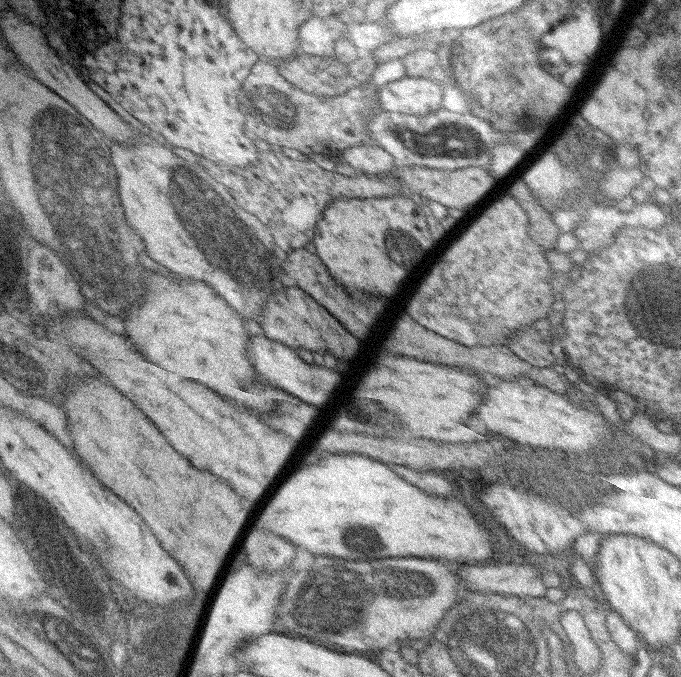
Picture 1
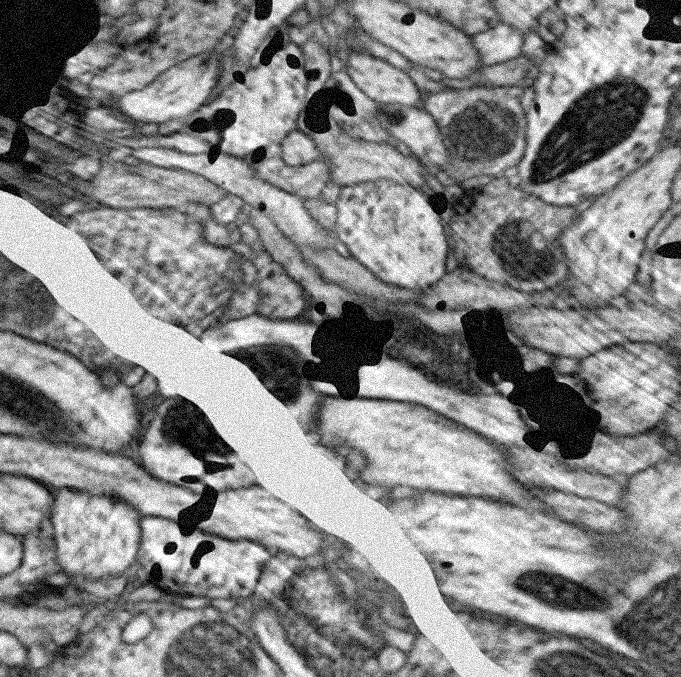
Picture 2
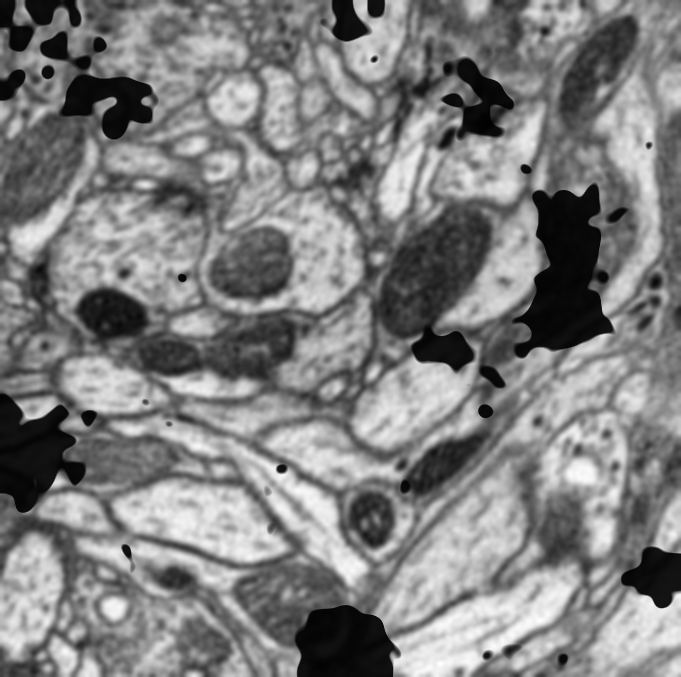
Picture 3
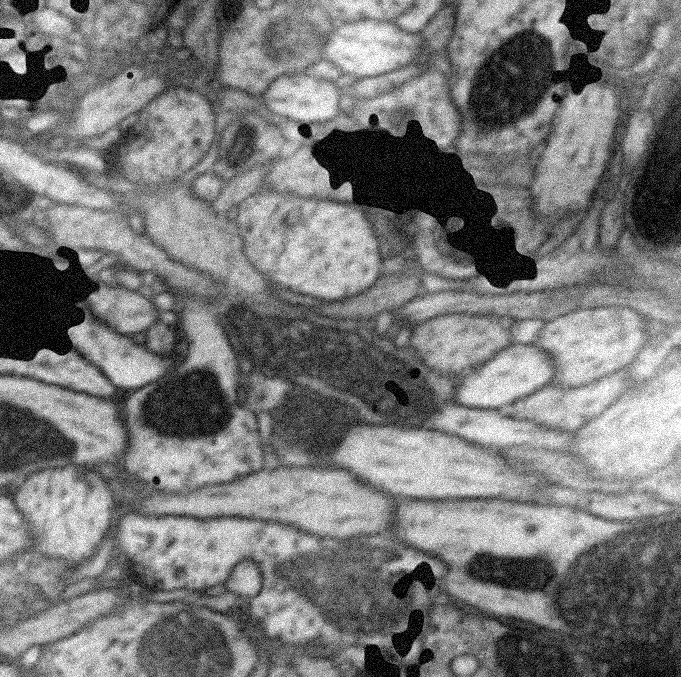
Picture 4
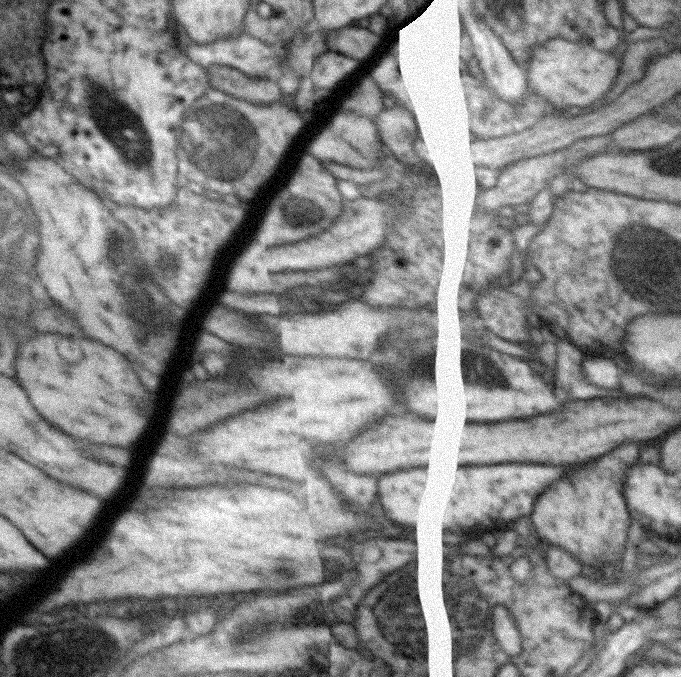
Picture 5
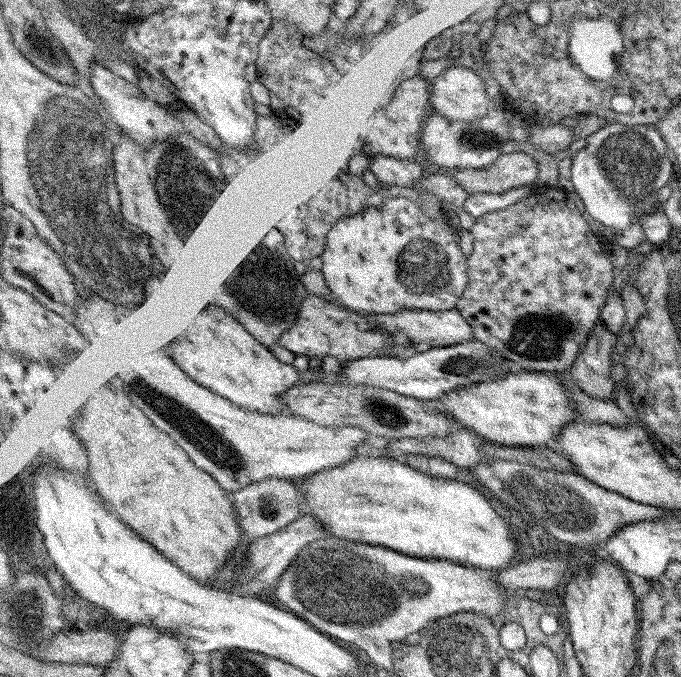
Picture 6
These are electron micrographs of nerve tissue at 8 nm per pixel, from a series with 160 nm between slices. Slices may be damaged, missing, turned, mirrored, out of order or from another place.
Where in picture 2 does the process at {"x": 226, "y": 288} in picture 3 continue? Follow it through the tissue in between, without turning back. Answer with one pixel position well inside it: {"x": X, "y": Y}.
{"x": 401, "y": 234}

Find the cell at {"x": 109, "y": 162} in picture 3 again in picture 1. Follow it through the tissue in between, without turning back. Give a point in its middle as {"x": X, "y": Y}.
{"x": 455, "y": 190}

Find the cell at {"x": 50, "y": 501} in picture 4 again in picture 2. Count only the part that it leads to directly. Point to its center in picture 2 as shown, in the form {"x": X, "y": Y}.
{"x": 93, "y": 537}

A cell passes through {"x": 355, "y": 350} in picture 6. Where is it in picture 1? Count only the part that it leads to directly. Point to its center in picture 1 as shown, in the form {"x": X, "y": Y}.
{"x": 296, "y": 318}

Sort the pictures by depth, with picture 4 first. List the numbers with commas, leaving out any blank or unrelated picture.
4, 2, 5, 1, 6, 3

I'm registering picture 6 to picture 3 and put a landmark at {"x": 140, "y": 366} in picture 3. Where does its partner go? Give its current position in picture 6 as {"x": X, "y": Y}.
{"x": 525, "y": 381}

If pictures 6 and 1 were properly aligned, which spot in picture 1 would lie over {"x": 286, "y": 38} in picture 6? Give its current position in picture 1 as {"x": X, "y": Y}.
{"x": 275, "y": 95}

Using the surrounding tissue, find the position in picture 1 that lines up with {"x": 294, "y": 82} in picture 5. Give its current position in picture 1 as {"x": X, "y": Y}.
{"x": 343, "y": 60}

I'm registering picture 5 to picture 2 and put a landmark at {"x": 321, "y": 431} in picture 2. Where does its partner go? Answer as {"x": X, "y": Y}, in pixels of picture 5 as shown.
{"x": 340, "y": 400}

